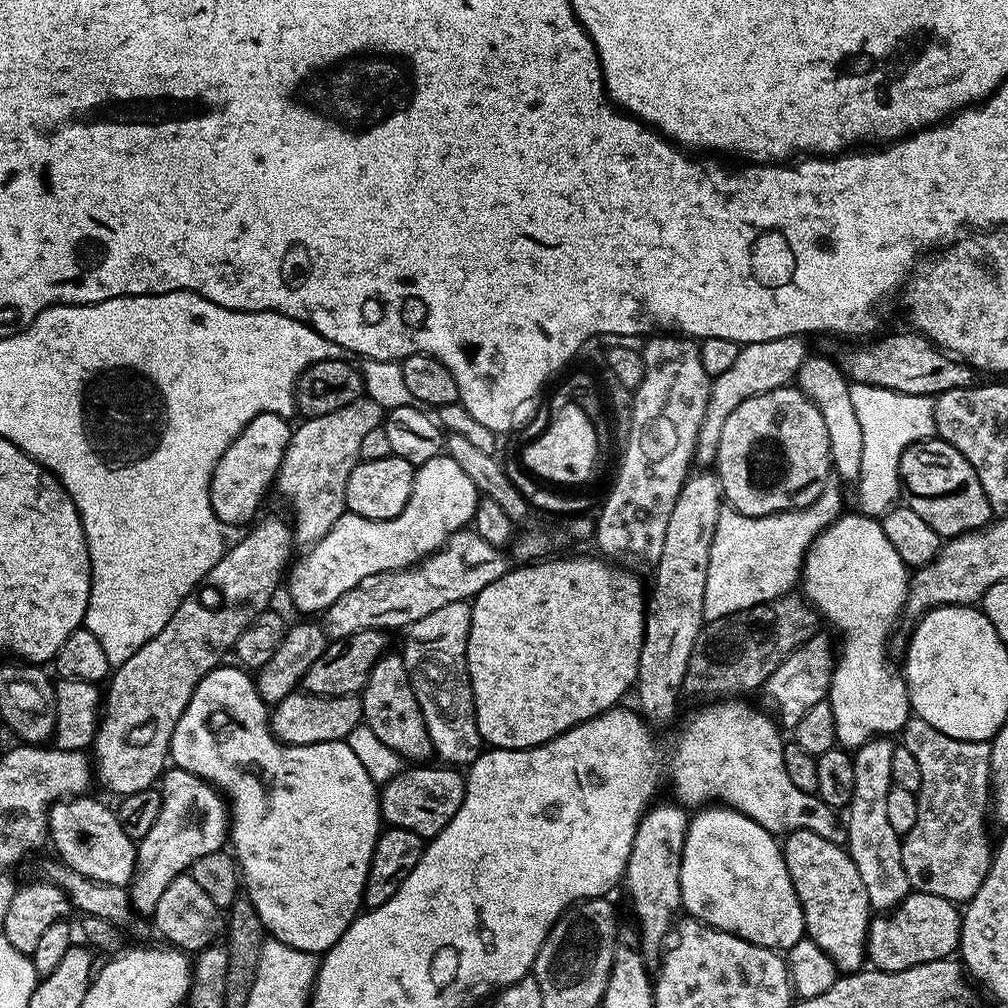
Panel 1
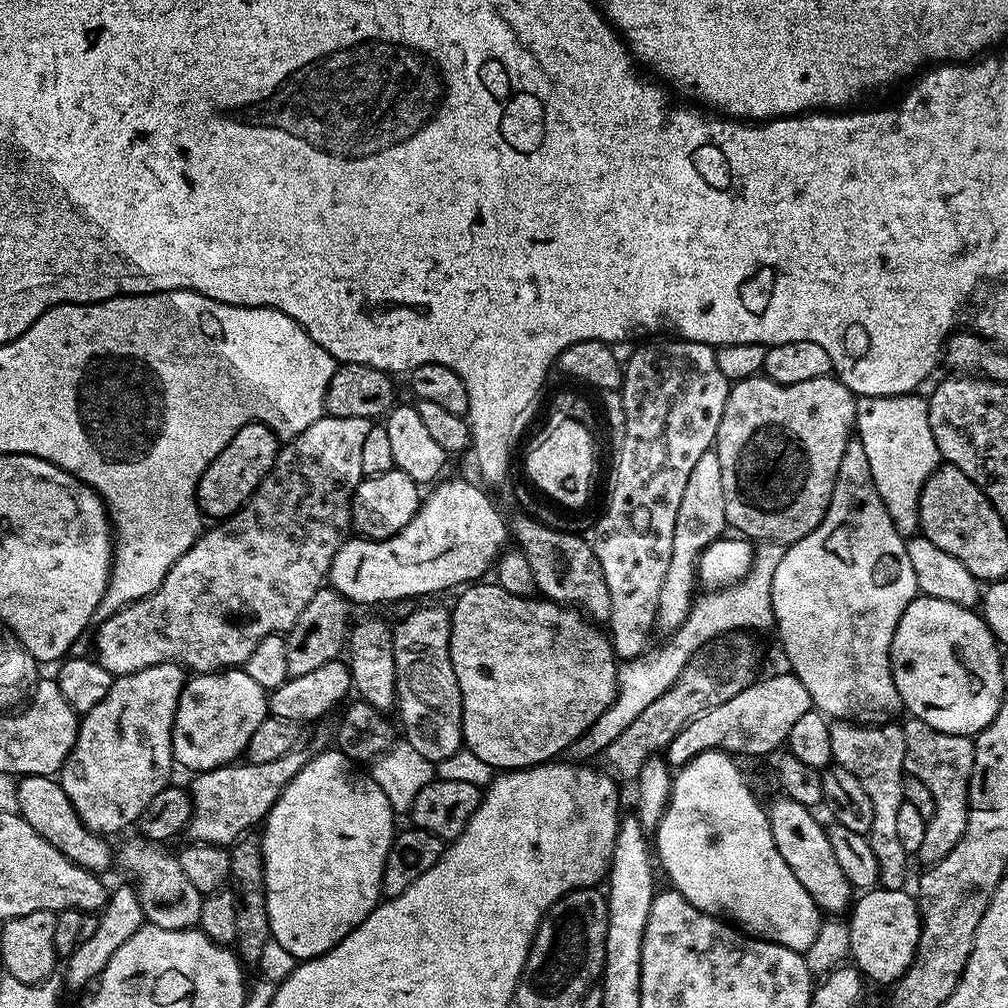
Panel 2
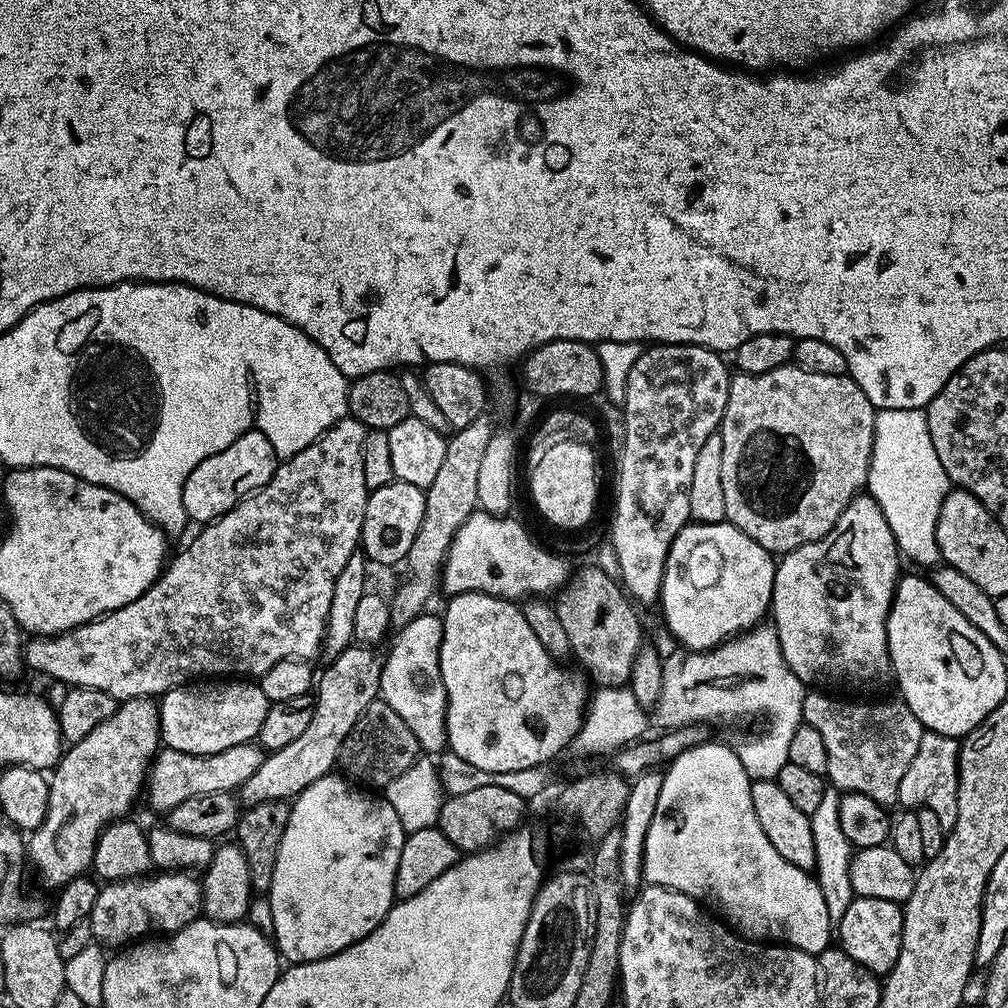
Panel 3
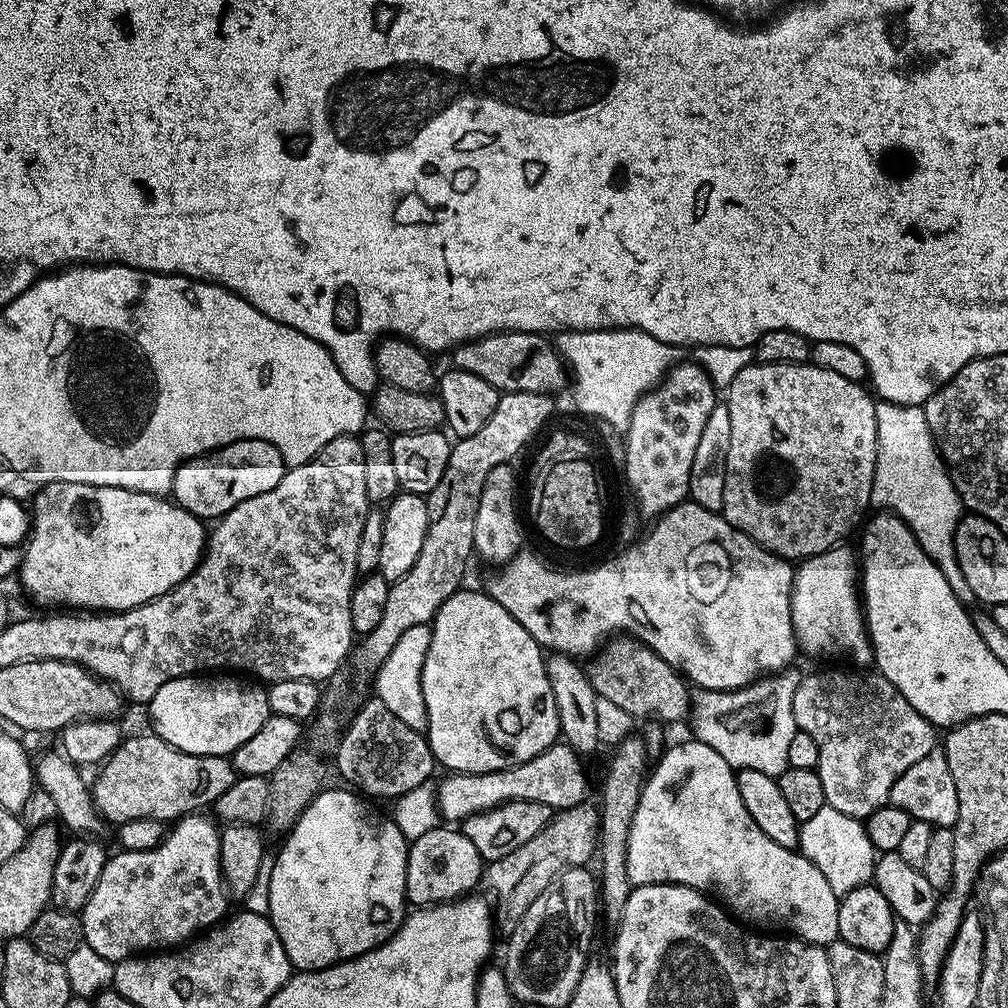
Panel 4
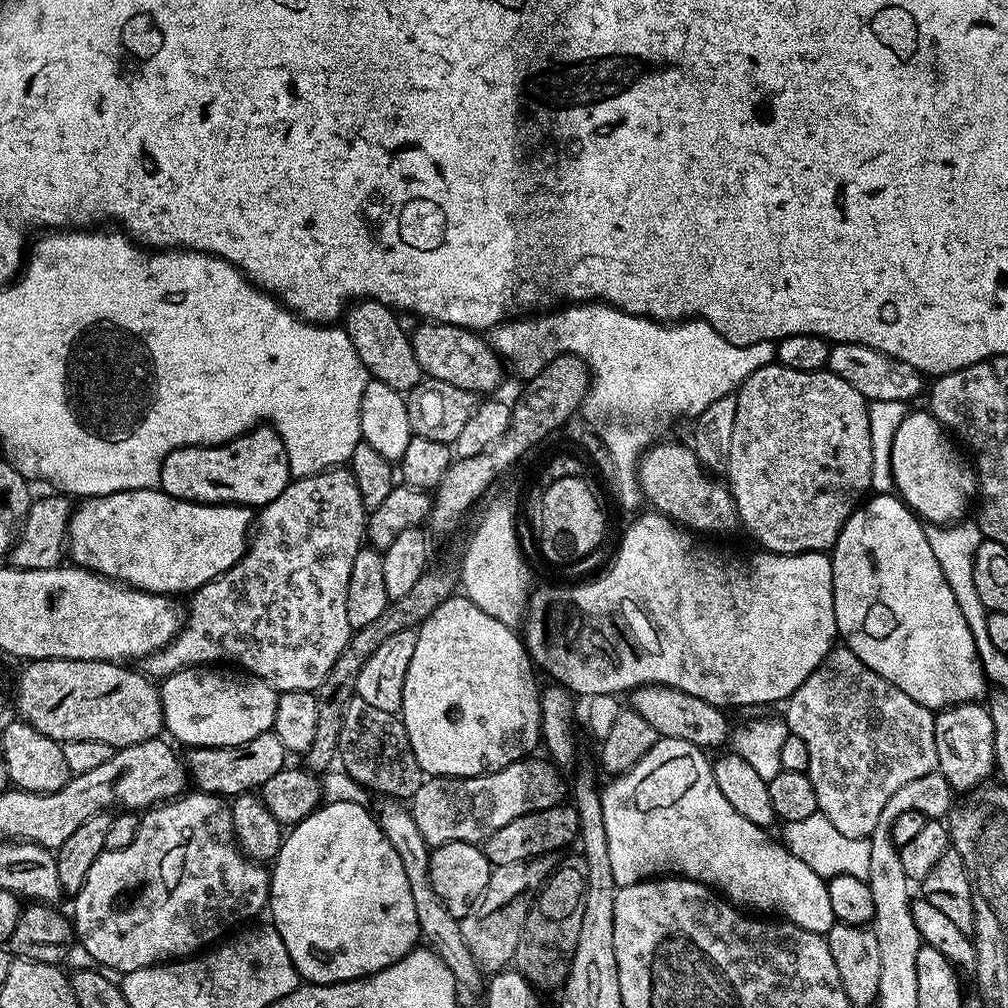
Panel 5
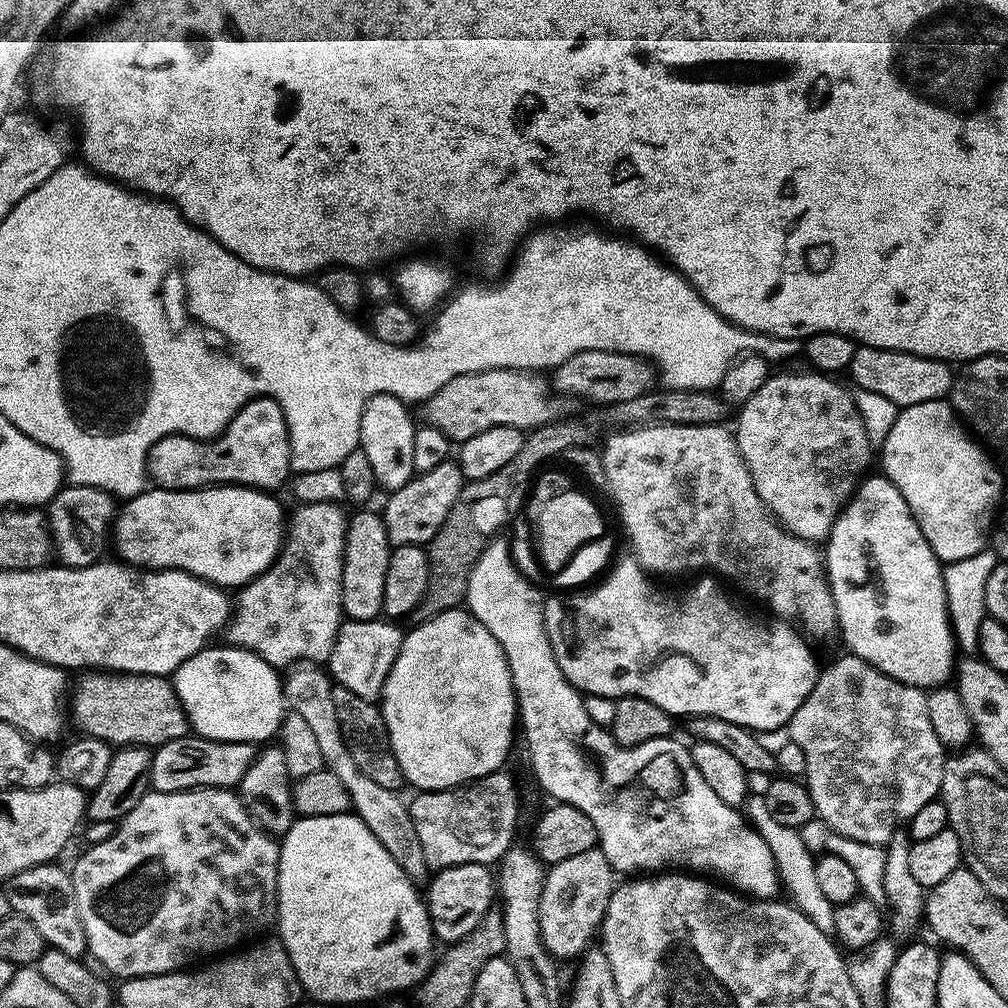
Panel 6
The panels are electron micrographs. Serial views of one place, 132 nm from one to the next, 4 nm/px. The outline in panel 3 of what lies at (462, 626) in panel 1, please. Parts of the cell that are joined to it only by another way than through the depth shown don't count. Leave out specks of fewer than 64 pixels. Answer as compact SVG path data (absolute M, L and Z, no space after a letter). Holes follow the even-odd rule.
M425 614L414 618L399 629L396 641L388 656L383 657L384 669L380 679L380 696L410 726L414 738L418 738L420 751L424 754L439 754L448 748L446 710L448 695L442 682L440 647L442 646L443 619L439 615Z

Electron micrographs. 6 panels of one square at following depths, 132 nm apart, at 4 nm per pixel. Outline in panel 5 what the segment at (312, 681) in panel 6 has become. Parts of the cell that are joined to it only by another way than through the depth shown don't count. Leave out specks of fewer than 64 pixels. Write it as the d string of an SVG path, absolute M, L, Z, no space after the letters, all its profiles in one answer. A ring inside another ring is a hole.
M384 798L379 802L381 804L374 808L374 819L380 825L382 834L390 842L390 846L394 846L402 862L402 870L406 870L406 882L410 882L410 894L414 898L414 914L418 914L421 937L427 941L432 951L442 958L442 962L446 962L450 974L454 974L457 989L464 991L465 988L468 992L479 993L486 984L485 973L480 971L470 954L470 949L462 939L459 919L444 905L442 898L438 898L430 882L429 844L422 838L411 811L401 801L395 798Z

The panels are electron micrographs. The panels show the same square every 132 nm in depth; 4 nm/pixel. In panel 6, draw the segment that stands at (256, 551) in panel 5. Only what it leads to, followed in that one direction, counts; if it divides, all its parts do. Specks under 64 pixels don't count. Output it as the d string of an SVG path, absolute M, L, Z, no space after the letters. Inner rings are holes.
M330 501L301 503L296 513L289 515L286 520L286 535L280 553L276 556L276 561L266 569L265 572L256 576L250 583L239 589L234 596L235 607L232 615L222 633L223 639L234 648L245 648L263 658L270 667L277 670L288 670L293 666L302 663L323 665L334 650L336 635L340 633L340 626L345 619L344 607L342 606L342 566L344 565L344 539L348 533L349 513L343 512L339 503Z

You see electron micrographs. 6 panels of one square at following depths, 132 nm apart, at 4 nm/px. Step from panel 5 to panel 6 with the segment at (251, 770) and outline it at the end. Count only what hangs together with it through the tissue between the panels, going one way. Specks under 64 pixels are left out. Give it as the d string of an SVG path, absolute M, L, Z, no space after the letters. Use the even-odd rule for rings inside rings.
M195 734L174 738L153 751L148 782L153 793L179 794L191 788L235 789L246 770L250 770L257 751L257 745L254 744L208 740Z

